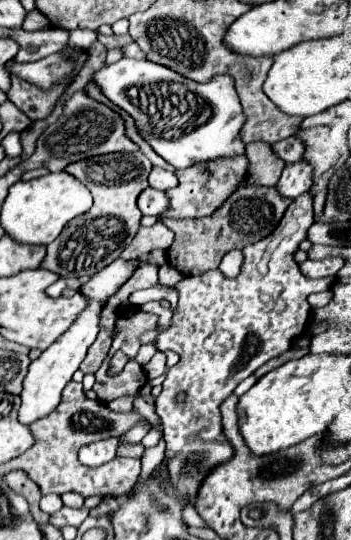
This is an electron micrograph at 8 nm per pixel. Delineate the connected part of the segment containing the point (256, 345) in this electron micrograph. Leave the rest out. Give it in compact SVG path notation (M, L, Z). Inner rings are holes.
M309 192L295 198L295 202L287 208L283 220L273 230L275 236L275 248L271 250L271 238L263 238L255 244L249 244L243 250L243 268L237 278L227 278L221 270L211 270L199 276L187 276L177 284L179 290L179 302L177 310L173 312L171 326L167 330L151 328L139 336L141 345L155 344L157 350L165 352L177 352L179 362L167 370L167 378L163 382L161 394L155 398L155 412L163 424L163 440L165 440L165 458L167 458L167 474L171 484L179 490L179 494L185 498L185 504L195 506L195 496L203 480L219 466L231 460L233 446L227 436L223 436L221 426L221 410L219 406L227 396L233 394L237 384L251 376L261 364L267 360L287 352L295 338L299 338L305 332L305 324L311 316L311 306L307 302L307 296L313 292L329 290L335 278L307 278L299 270L299 264L293 260L293 252L299 248L299 242L305 240L307 228L315 222L313 218L313 198ZM185 394L185 400L179 402L177 396Z

